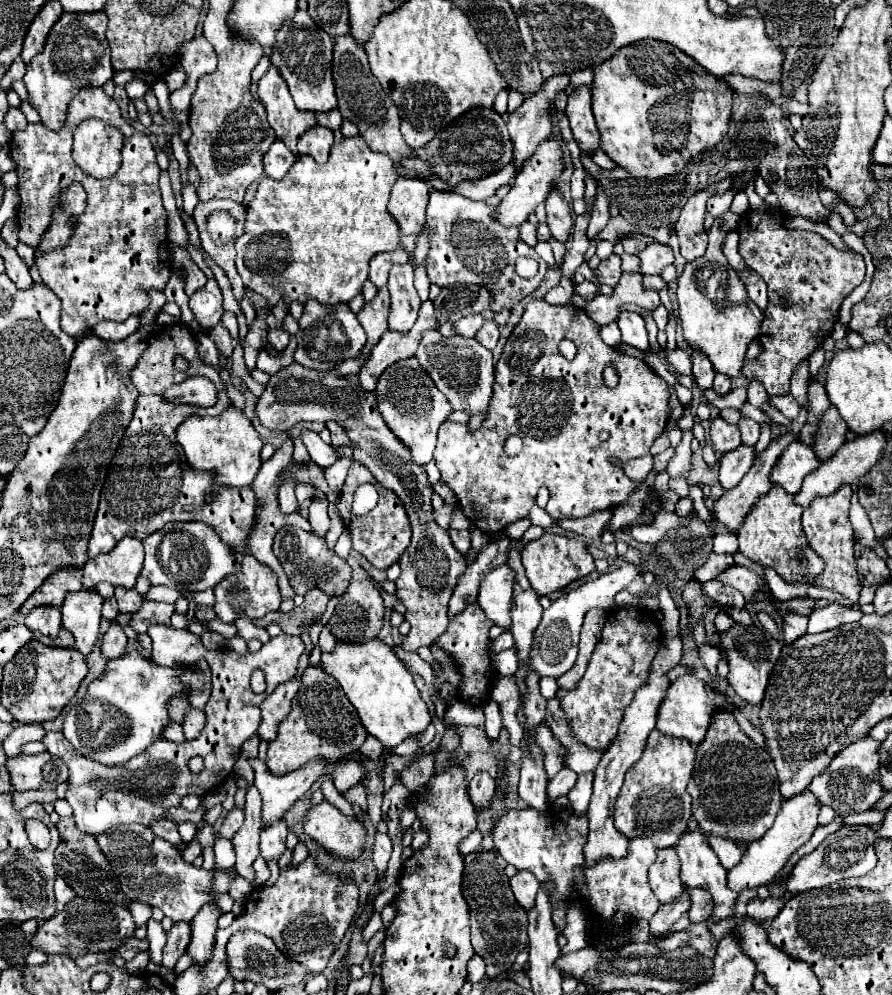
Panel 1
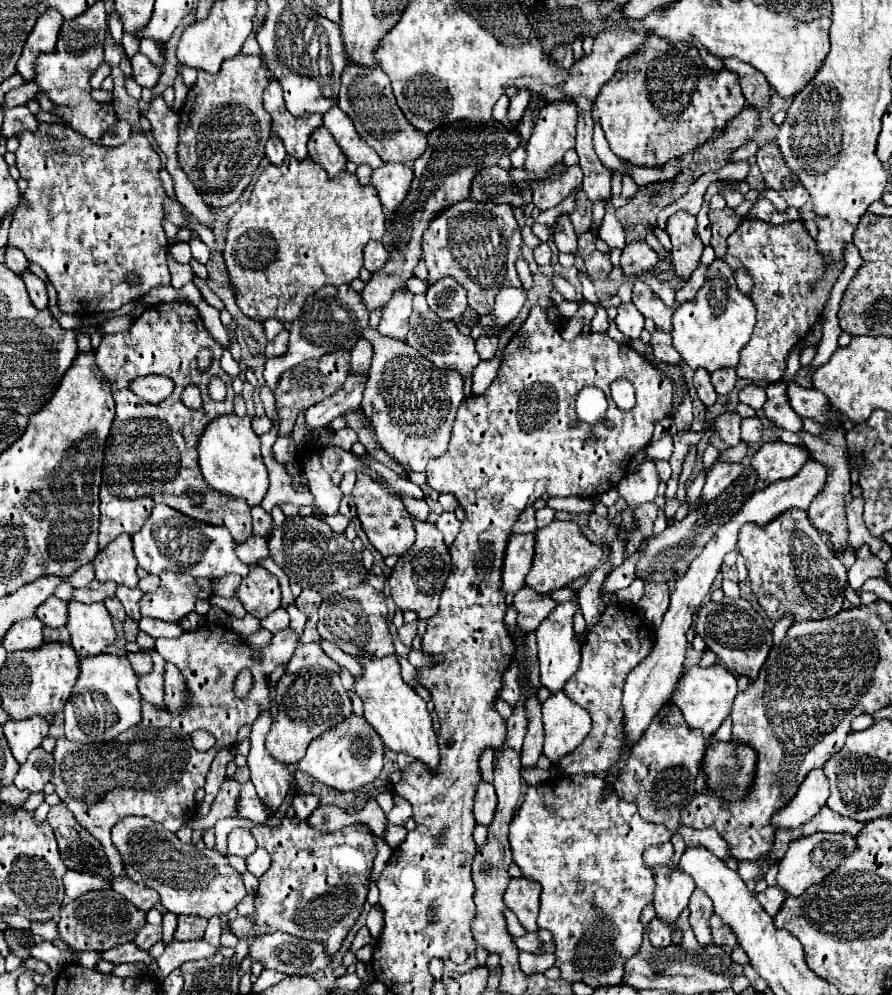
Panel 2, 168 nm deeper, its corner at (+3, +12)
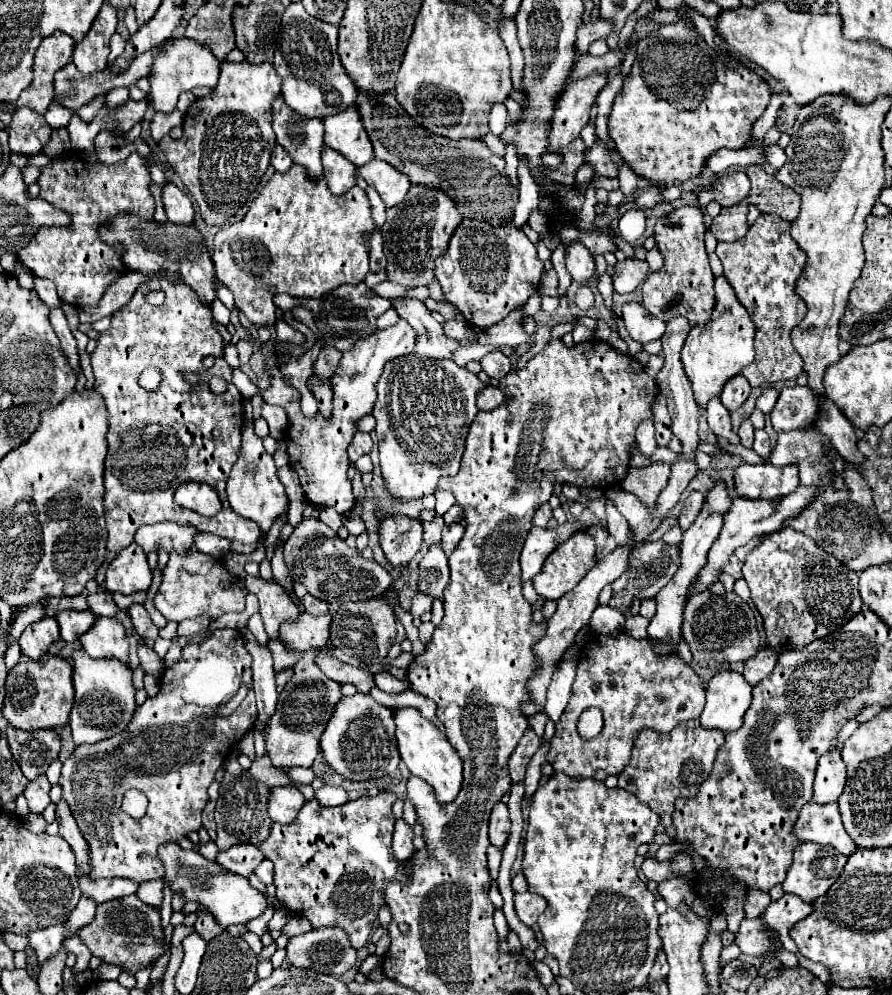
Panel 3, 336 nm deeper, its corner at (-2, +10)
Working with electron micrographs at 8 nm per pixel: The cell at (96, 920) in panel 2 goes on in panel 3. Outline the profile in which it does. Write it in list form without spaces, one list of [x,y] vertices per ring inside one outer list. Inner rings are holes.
[[[136,894],[100,904],[94,924],[82,928],[78,936],[90,948],[92,956],[100,958],[106,964],[122,966],[122,970],[128,974],[136,974],[138,970],[146,968],[168,950],[168,946],[164,944],[160,910],[144,904],[140,898],[136,898]]]

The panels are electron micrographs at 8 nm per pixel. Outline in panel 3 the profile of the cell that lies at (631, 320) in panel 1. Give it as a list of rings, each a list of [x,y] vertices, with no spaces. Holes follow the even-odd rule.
[[[628,302],[622,308],[622,320],[628,336],[640,344],[660,340],[666,324],[654,316],[650,316],[638,302]]]

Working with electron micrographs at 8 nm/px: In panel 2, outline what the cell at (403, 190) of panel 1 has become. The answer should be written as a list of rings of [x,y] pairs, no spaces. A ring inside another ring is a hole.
[[[389,162],[373,170],[371,182],[379,190],[379,200],[383,208],[387,212],[395,212],[411,188],[413,170],[401,162],[393,162],[393,164]]]

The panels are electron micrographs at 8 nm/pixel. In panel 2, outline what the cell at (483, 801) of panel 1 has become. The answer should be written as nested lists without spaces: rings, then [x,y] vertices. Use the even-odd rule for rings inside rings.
[[[479,782],[475,790],[475,820],[479,824],[489,824],[493,820],[493,810],[497,806],[495,788],[489,782]]]

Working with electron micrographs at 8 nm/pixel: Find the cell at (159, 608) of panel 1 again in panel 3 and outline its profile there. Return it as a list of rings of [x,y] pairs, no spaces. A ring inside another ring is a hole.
[[[190,548],[188,554],[178,554],[176,550],[170,552],[170,560],[164,566],[162,584],[154,598],[154,604],[166,620],[182,622],[186,618],[218,618],[226,612],[242,612],[246,606],[246,594],[248,590],[244,586],[244,580],[232,576],[226,570],[222,558],[214,558],[198,552],[196,548]]]

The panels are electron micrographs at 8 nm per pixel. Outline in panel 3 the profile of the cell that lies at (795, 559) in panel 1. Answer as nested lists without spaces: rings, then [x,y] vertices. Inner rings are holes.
[[[782,528],[766,536],[744,560],[744,580],[752,592],[752,602],[764,620],[766,646],[776,654],[802,650],[810,642],[842,628],[862,610],[858,594],[858,574],[826,556],[808,536]]]

